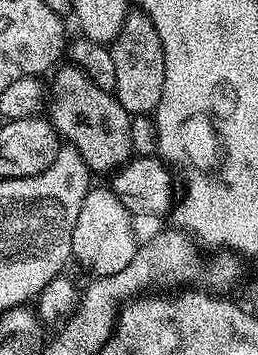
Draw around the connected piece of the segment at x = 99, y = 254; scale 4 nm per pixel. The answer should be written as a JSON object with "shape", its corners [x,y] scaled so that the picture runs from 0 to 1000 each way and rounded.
{"shape":[[[415,521],[388,524],[376,530],[345,532],[337,552],[318,563],[318,586],[302,597],[302,620],[287,620],[287,642],[279,645],[279,727],[291,735],[310,735],[333,758],[345,761],[345,775],[391,783],[395,777],[426,777],[442,766],[473,766],[473,755],[488,755],[488,744],[504,744],[504,732],[519,732],[519,710],[527,707],[535,690],[535,673],[527,673],[527,648],[512,639],[512,625],[519,625],[516,606],[496,600],[496,589],[473,575],[473,563],[457,563],[450,544],[426,532]]]}

